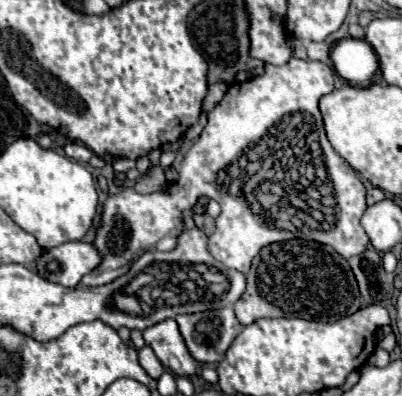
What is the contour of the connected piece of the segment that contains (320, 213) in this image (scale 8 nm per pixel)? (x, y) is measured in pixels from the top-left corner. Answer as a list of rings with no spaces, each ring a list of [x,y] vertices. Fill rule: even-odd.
[[[292,57],[292,59],[290,59],[286,65],[282,65],[282,67],[266,65],[264,75],[254,77],[254,79],[244,81],[244,83],[234,83],[234,85],[230,85],[228,91],[226,91],[226,95],[224,95],[224,99],[208,113],[208,123],[206,123],[206,127],[204,127],[200,139],[198,139],[198,141],[190,147],[190,151],[186,153],[186,159],[182,161],[182,169],[180,169],[180,179],[178,179],[174,185],[170,185],[170,187],[166,189],[166,193],[140,195],[140,193],[136,193],[134,189],[126,187],[126,189],[120,191],[118,195],[108,197],[108,201],[104,203],[102,225],[100,225],[100,229],[96,231],[96,239],[94,239],[98,251],[102,253],[102,263],[100,263],[100,267],[96,267],[92,273],[88,273],[88,275],[82,279],[82,283],[88,285],[88,287],[108,285],[108,283],[112,283],[114,279],[126,275],[128,269],[130,269],[130,265],[132,265],[142,253],[146,253],[146,251],[172,251],[172,247],[176,247],[178,233],[182,231],[182,217],[184,217],[184,211],[186,211],[186,209],[192,209],[194,203],[196,203],[196,199],[198,199],[200,195],[210,197],[210,199],[214,199],[214,201],[218,201],[218,203],[222,205],[222,213],[220,213],[222,243],[230,243],[230,241],[236,239],[236,255],[228,255],[228,267],[236,267],[238,271],[248,273],[248,271],[250,271],[252,259],[260,253],[262,247],[266,247],[266,245],[270,245],[270,243],[276,243],[276,241],[296,239],[296,237],[300,237],[300,239],[312,239],[312,241],[330,245],[330,247],[334,247],[340,255],[344,255],[346,259],[352,257],[352,255],[360,255],[360,253],[368,247],[368,243],[370,243],[366,231],[360,227],[360,217],[362,217],[362,213],[366,211],[366,187],[364,187],[362,179],[358,177],[358,173],[332,149],[332,145],[330,145],[330,141],[328,141],[328,137],[326,137],[324,121],[322,121],[322,115],[320,115],[320,109],[318,109],[318,99],[320,99],[322,95],[330,93],[332,89],[334,89],[334,71],[332,71],[326,63],[310,61],[310,59],[304,61],[304,59],[298,59],[298,57]],[[234,185],[238,185],[238,187],[242,185],[242,187],[240,187],[240,193],[234,193]],[[240,195],[244,195],[244,197],[248,195],[250,199],[256,197],[256,207],[254,207],[254,201],[248,203],[248,201],[246,201],[244,197],[240,197]]]

